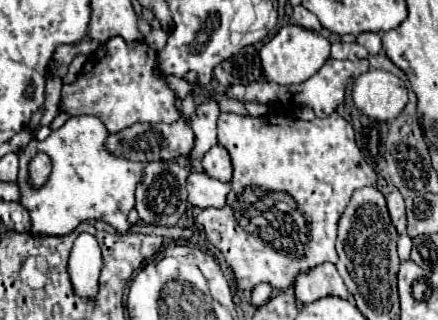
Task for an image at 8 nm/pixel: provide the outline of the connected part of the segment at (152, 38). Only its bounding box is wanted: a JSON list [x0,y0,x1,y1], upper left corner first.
[144,29,168,51]

